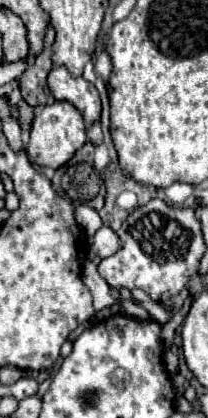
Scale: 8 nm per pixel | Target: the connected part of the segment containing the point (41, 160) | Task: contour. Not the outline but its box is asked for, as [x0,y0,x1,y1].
[27,101,87,169]

